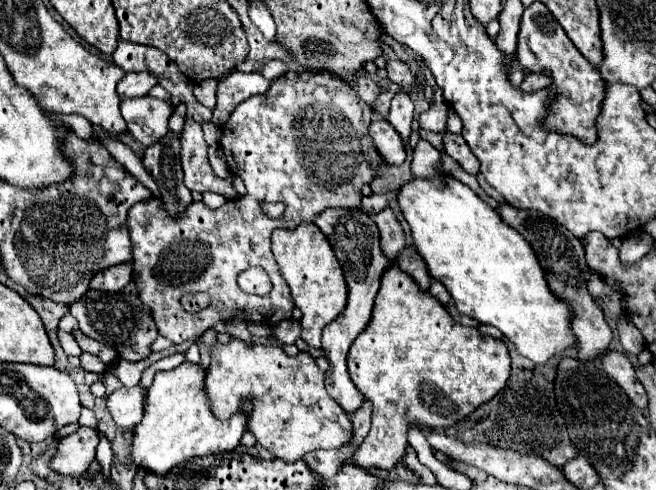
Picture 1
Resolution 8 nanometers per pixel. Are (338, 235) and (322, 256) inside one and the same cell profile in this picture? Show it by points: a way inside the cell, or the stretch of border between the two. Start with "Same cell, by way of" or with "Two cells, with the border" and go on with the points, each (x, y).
Two cells, with the border (313, 223), (326, 235), (342, 267), (348, 287), (348, 299), (344, 311), (324, 328), (322, 336)

